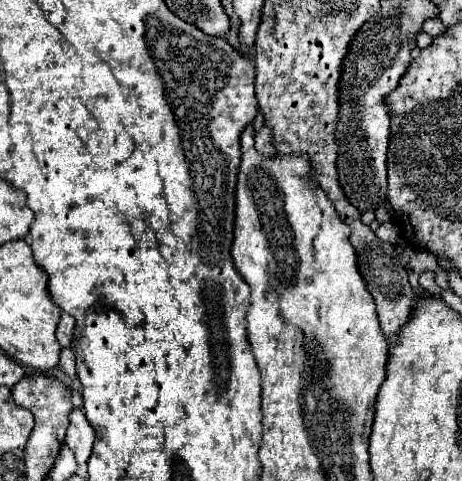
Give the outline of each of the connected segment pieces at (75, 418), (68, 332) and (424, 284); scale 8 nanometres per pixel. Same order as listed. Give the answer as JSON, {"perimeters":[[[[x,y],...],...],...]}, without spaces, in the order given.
{"perimeters":[[[[74,409],[70,413],[70,427],[68,427],[64,443],[74,451],[78,465],[88,463],[88,459],[92,455],[94,439],[96,439],[96,433],[94,433],[92,425],[88,423],[84,411],[82,409]]],[[[62,313],[62,319],[60,319],[58,329],[56,329],[56,337],[58,337],[58,341],[60,341],[62,347],[70,347],[72,333],[74,333],[74,325],[76,325],[76,321],[72,319],[72,315]]],[[[424,271],[424,273],[420,275],[420,287],[422,287],[424,291],[432,293],[432,295],[436,295],[436,289],[440,289],[440,287],[436,285],[434,277],[436,277],[436,275],[434,275],[432,271]]]]}

